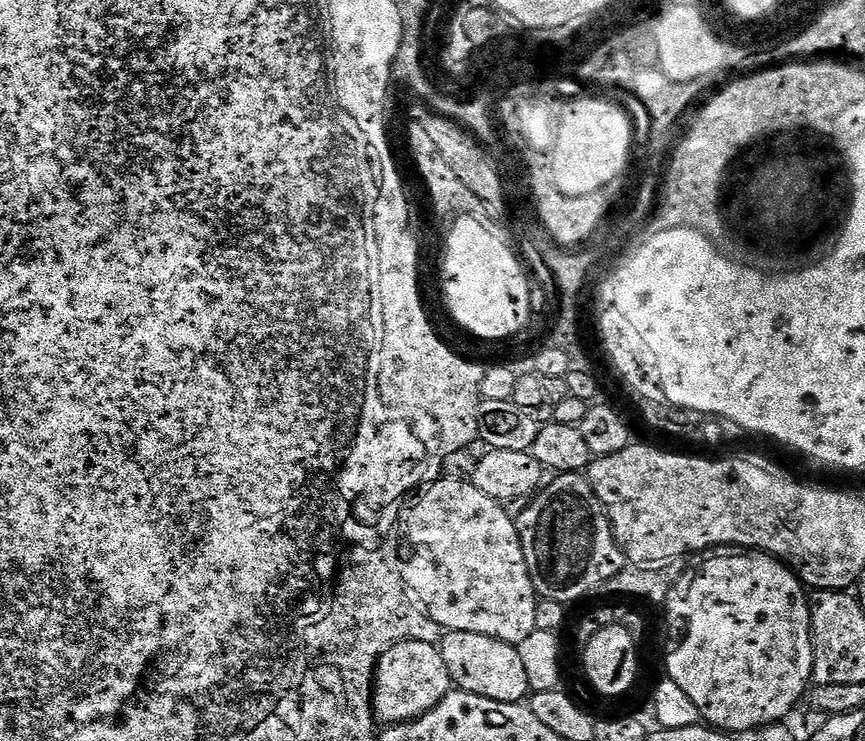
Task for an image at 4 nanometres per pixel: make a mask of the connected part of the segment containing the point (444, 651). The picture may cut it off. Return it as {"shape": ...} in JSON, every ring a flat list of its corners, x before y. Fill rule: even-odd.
{"shape":[[448,632,438,647,448,667,452,683,459,691,478,694,482,698,507,704,521,703,525,699,523,696,529,695,526,666,522,666,517,645,507,644,482,634]]}

